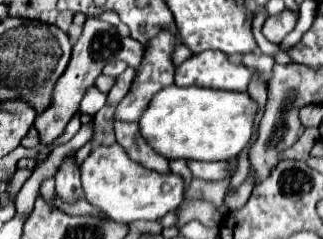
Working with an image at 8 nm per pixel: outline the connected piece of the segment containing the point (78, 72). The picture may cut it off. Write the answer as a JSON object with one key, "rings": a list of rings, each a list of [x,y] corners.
{"rings":[[[87,18],[85,26],[83,26],[83,34],[79,36],[77,44],[73,46],[73,54],[71,54],[71,62],[67,64],[67,72],[63,72],[63,78],[59,78],[55,84],[51,105],[43,110],[43,114],[39,114],[35,118],[35,128],[41,134],[41,143],[50,144],[63,133],[67,122],[79,112],[79,102],[81,102],[83,94],[87,92],[87,88],[93,86],[93,82],[101,74],[105,62],[123,60],[131,68],[135,68],[135,66],[139,66],[141,56],[143,56],[143,44],[135,42],[131,36],[121,36],[117,32],[117,28],[107,22]]]}

